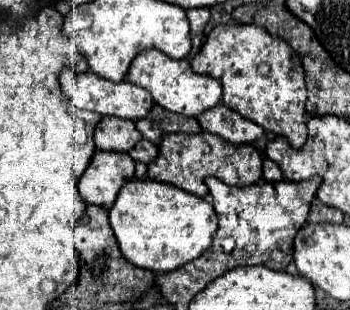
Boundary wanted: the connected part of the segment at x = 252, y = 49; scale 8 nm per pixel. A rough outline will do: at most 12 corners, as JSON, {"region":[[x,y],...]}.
{"region":[[218,24],[190,62],[222,102],[308,138],[300,56],[256,24]]}

